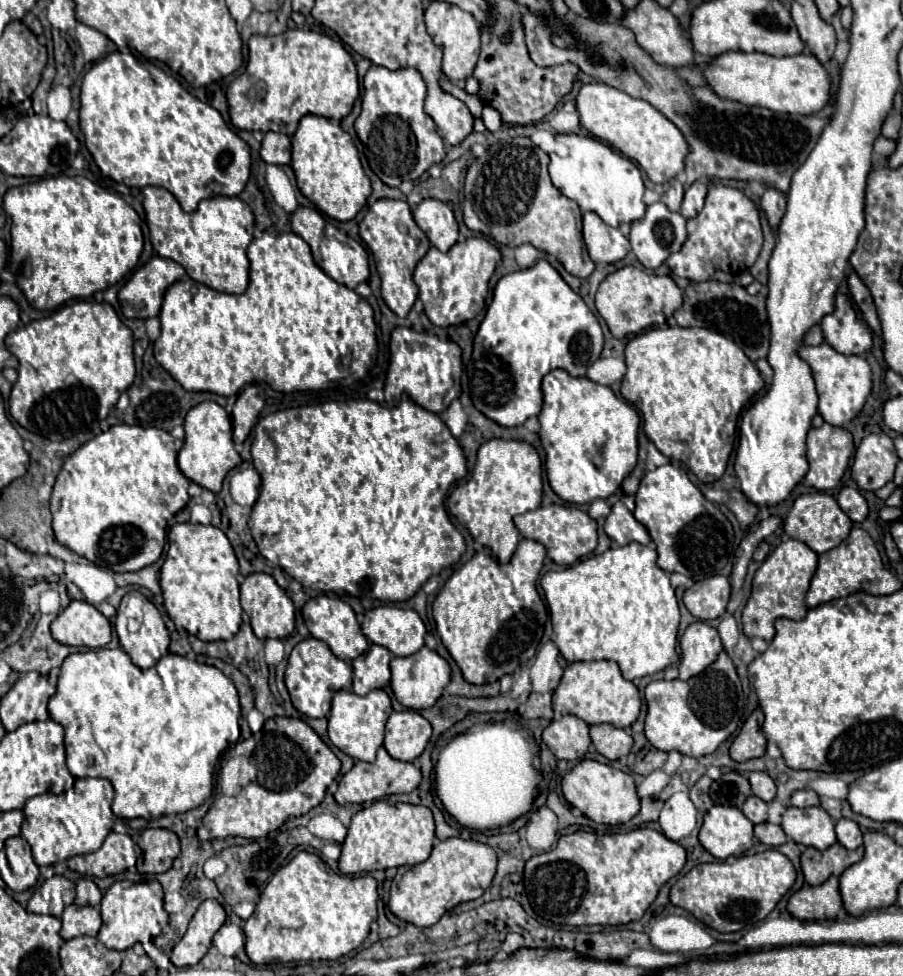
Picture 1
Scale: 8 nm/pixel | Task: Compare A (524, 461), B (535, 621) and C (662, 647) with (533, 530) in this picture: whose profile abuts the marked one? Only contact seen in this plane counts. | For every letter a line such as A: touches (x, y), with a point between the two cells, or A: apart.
A: touches (521, 513)
B: touches (537, 542)
C: touches (579, 559)

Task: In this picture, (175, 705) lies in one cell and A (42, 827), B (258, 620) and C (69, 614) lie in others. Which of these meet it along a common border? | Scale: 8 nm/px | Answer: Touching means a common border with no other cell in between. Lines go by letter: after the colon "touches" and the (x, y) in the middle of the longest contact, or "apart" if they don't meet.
A: touches (111, 786)
B: apart
C: touches (99, 647)

